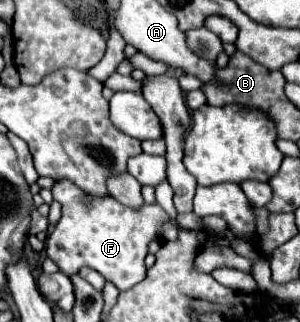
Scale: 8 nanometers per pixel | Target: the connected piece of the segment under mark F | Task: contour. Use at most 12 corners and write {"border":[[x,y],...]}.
{"border":[[67,179],[45,241],[61,273],[87,265],[119,291],[145,277],[147,245],[169,219]]}

